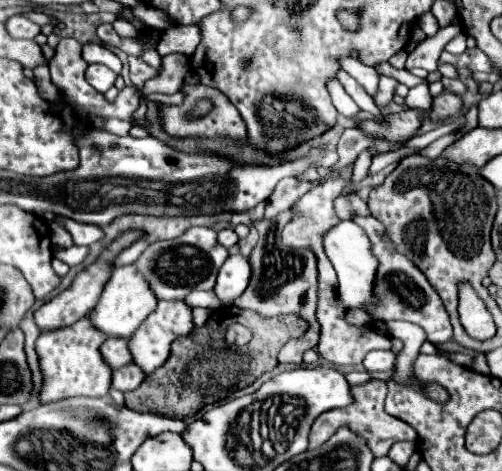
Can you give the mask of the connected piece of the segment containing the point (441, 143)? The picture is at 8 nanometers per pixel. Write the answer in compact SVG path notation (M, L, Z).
M451 133L440 137L427 147L423 148L418 152L420 155L424 155L430 158L436 158L442 154L446 147L453 144L455 141L461 139L461 133Z

